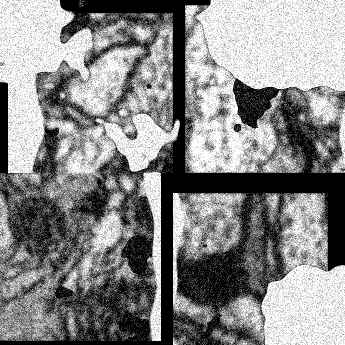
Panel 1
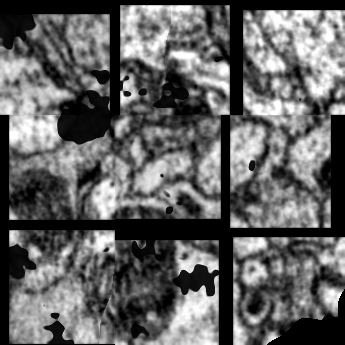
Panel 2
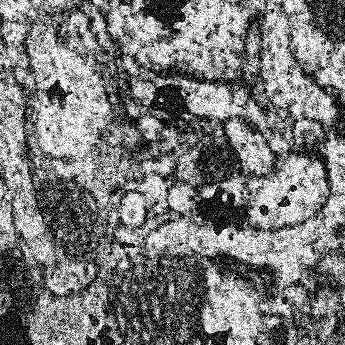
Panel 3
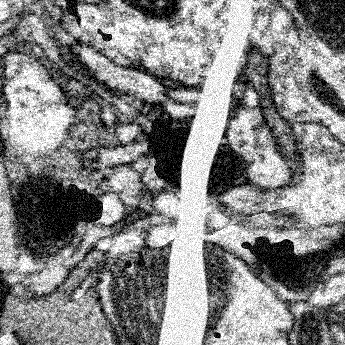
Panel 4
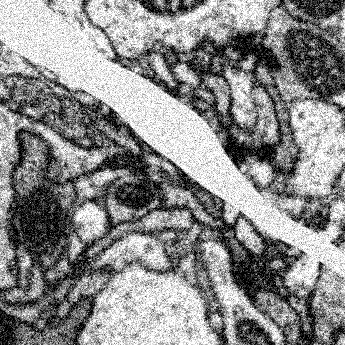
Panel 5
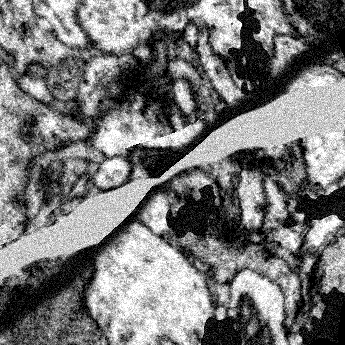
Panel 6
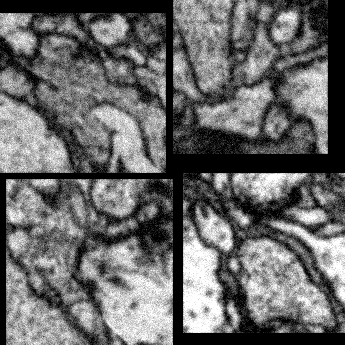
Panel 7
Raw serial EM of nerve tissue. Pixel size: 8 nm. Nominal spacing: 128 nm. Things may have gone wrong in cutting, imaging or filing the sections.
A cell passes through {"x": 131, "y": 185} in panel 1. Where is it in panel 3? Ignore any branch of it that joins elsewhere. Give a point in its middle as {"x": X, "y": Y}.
{"x": 184, "y": 199}

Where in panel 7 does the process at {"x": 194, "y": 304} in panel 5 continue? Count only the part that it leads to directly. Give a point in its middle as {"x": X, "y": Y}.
{"x": 14, "y": 143}

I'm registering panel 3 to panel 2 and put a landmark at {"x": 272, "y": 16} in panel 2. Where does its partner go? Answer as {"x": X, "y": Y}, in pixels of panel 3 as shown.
{"x": 297, "y": 48}

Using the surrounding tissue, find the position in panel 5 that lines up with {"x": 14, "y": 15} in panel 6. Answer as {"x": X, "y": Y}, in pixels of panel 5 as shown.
{"x": 2, "y": 66}

